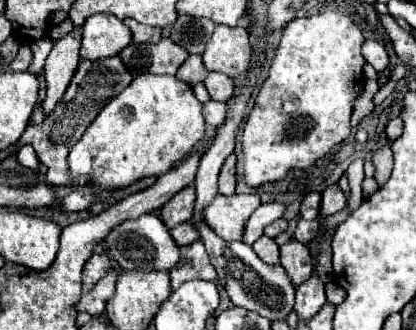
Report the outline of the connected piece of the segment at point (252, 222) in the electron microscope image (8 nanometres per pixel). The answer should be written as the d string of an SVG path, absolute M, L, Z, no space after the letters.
M269 202L269 204L261 204L249 218L245 234L243 234L243 242L245 244L253 244L265 230L267 224L279 220L285 212L285 204L283 202Z

